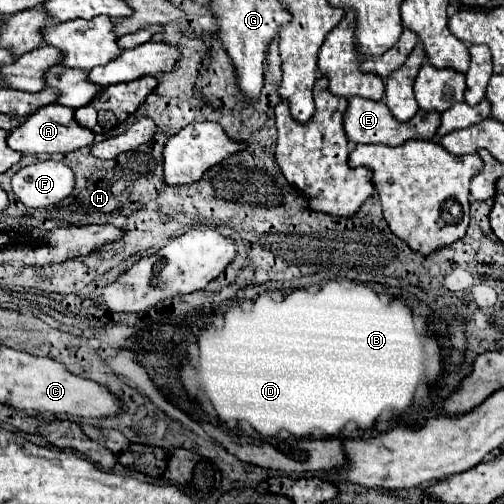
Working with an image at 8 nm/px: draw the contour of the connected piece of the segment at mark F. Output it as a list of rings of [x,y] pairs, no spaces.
[[[45,160],[21,168],[13,180],[15,196],[29,208],[49,208],[75,188],[75,174],[65,162]]]

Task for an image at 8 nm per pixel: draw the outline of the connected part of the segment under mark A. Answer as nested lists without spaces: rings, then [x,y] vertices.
[[[49,104],[39,108],[35,114],[27,116],[27,120],[9,134],[7,146],[23,154],[55,154],[55,152],[65,154],[83,146],[91,146],[93,138],[95,134],[89,128],[83,128],[77,124],[73,108],[61,106],[61,104]]]

